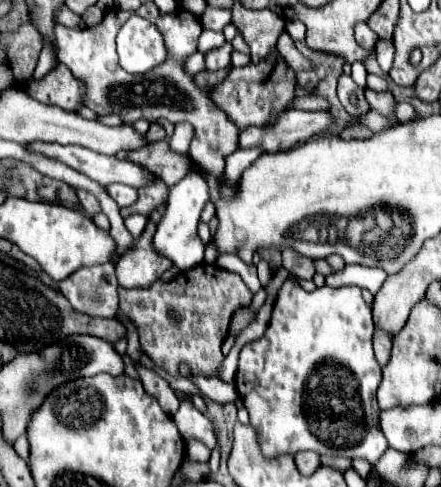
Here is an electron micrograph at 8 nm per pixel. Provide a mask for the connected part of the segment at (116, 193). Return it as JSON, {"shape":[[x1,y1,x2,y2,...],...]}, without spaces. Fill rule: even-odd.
{"shape":[[112,183,106,187,108,195,118,203,118,207,128,207,136,201,136,189,134,187,128,187,128,185,122,185,122,183]]}

